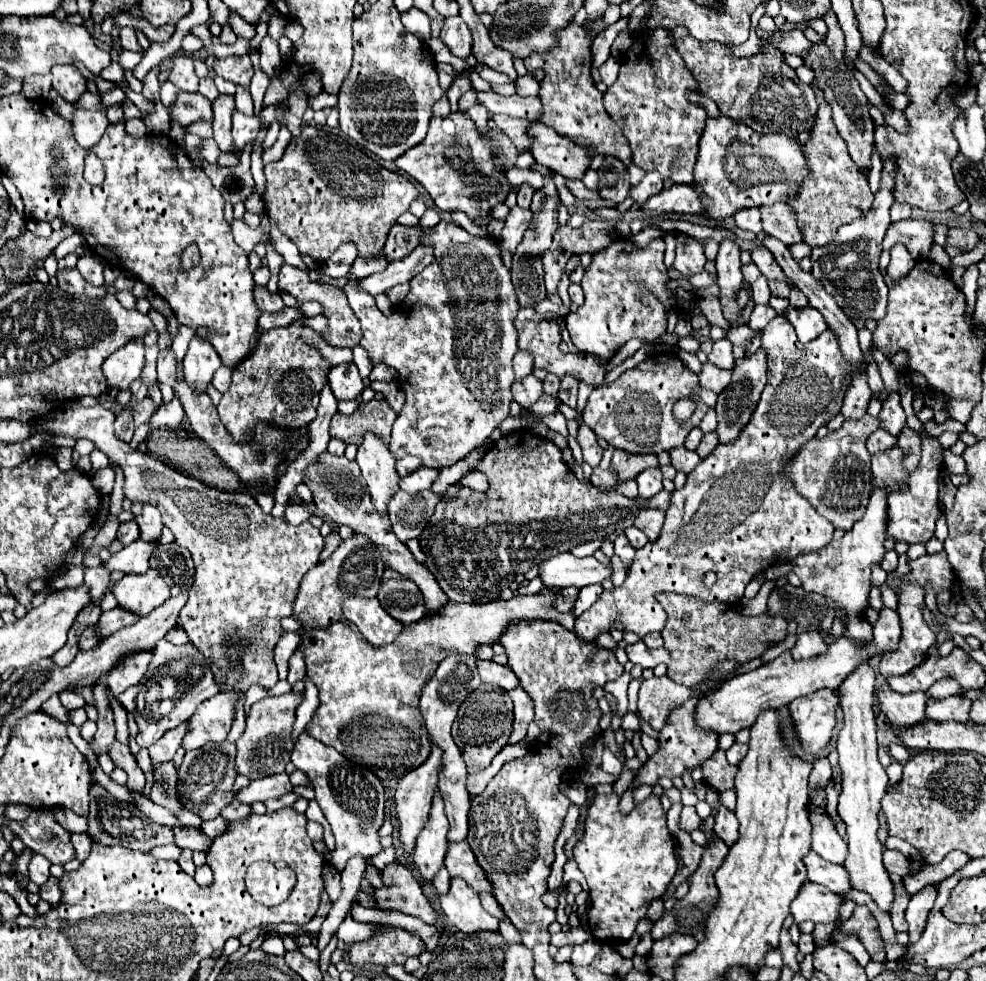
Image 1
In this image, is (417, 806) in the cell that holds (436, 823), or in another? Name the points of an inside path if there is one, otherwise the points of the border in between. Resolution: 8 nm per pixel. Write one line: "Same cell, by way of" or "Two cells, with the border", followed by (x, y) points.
Two cells, with the border (410, 855), (414, 852), (418, 833), (421, 832), (427, 821), (434, 793), (438, 789)

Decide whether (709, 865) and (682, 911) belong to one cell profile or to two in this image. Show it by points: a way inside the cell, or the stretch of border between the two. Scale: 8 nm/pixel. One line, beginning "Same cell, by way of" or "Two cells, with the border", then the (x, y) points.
Same cell, by way of (701, 890)

